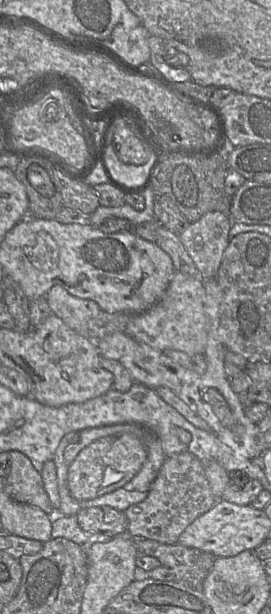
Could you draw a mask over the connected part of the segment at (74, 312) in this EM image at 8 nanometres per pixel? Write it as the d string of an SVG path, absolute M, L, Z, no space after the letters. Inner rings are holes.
M60 285L52 286L45 299L52 314L78 335L89 338L88 322L102 311L94 301L74 297Z

